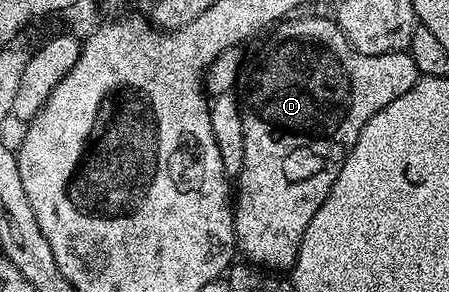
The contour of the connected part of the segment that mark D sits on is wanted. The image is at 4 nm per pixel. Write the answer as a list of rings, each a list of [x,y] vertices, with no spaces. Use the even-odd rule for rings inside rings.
[[[301,16],[281,21],[269,33],[269,35],[271,34],[270,41],[263,46],[262,53],[254,60],[254,65],[251,68],[249,65],[245,69],[246,97],[243,95],[240,100],[242,121],[244,122],[244,166],[236,178],[236,195],[232,200],[234,205],[234,242],[237,251],[241,255],[243,252],[247,256],[243,257],[251,265],[262,270],[273,270],[278,274],[285,273],[282,272],[285,268],[286,271],[293,269],[298,257],[298,247],[304,238],[304,230],[308,230],[308,222],[312,222],[312,214],[316,214],[316,210],[320,210],[324,198],[328,198],[328,194],[332,190],[332,182],[336,182],[336,178],[340,174],[340,166],[344,166],[352,146],[356,146],[356,138],[360,138],[360,130],[368,122],[368,118],[372,118],[372,114],[384,110],[384,106],[388,106],[388,102],[396,102],[396,98],[400,98],[400,94],[412,90],[412,86],[420,78],[416,62],[412,62],[409,51],[389,52],[379,56],[360,54],[360,50],[353,48],[348,42],[348,38],[344,38],[344,34],[333,19],[325,20],[322,16]]]

